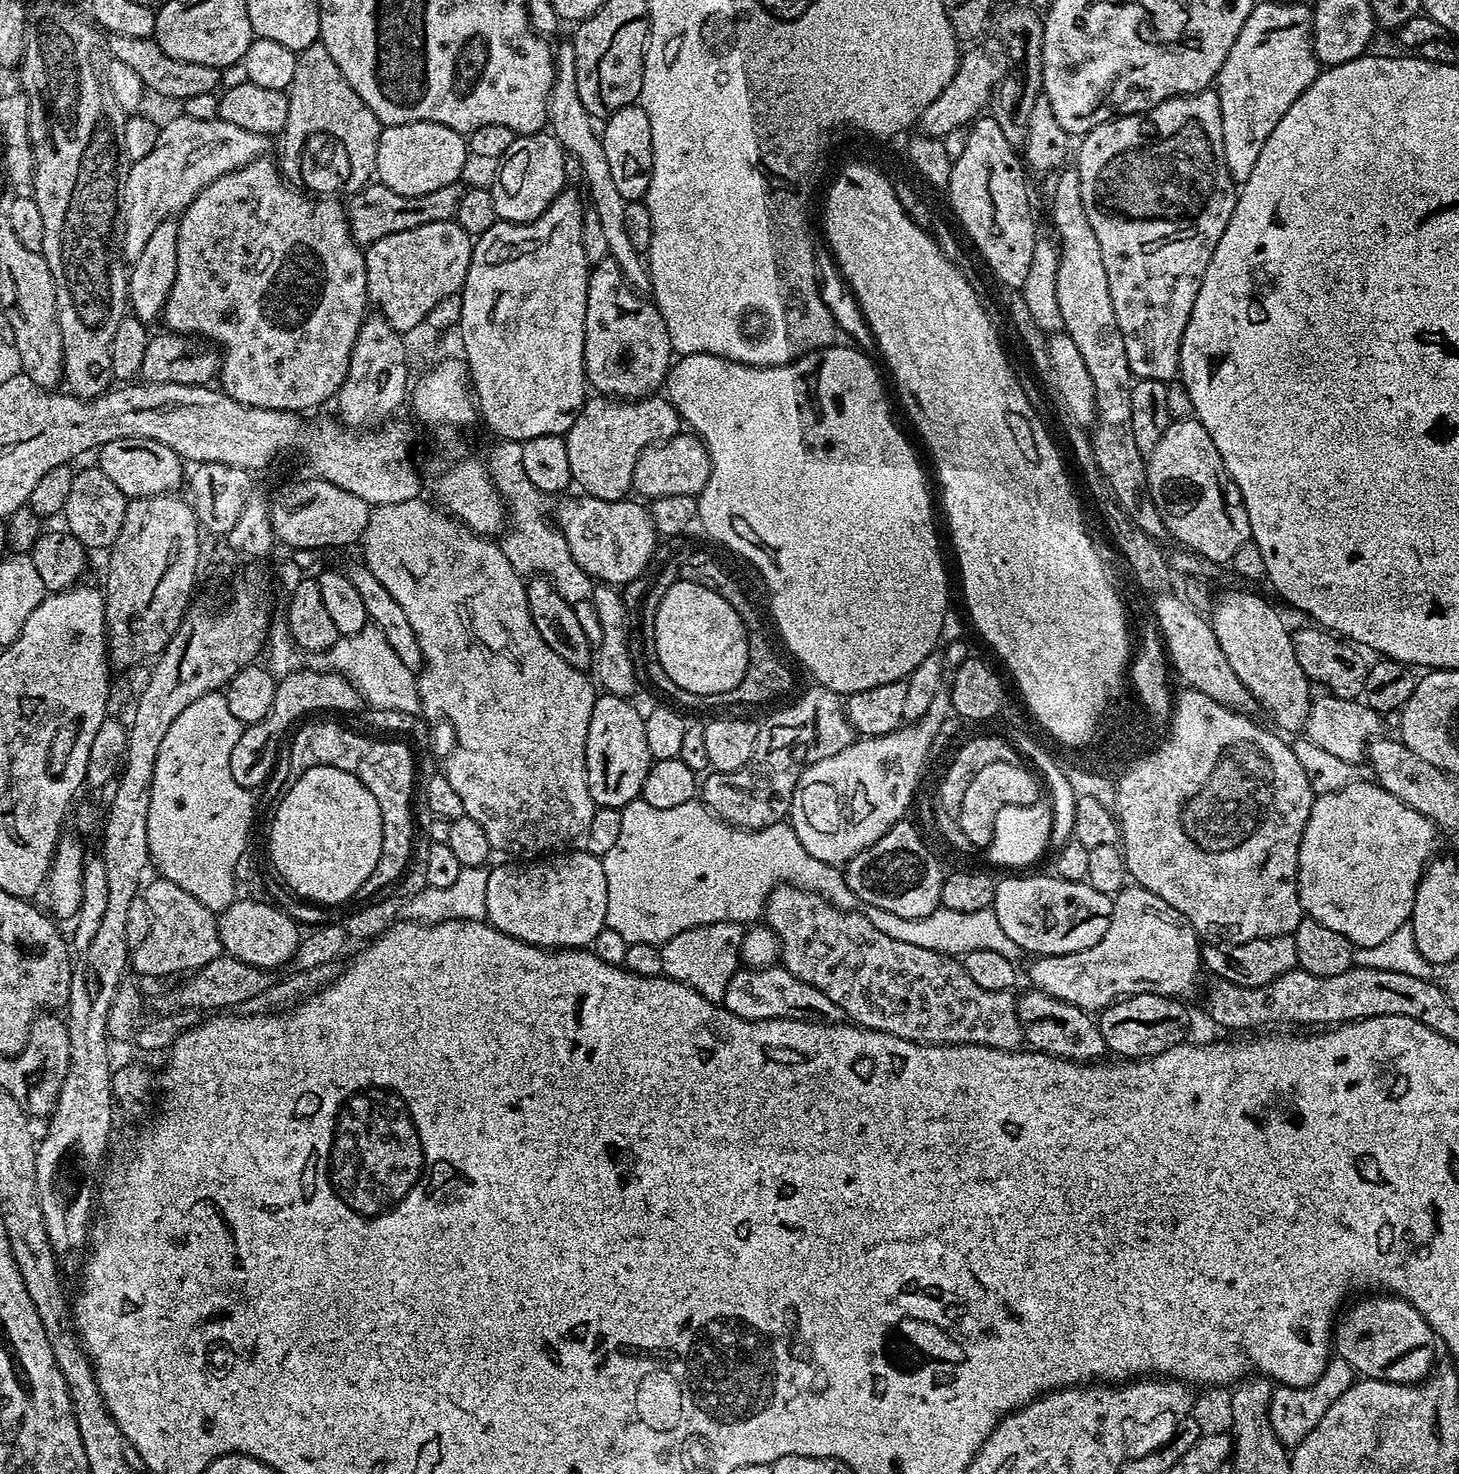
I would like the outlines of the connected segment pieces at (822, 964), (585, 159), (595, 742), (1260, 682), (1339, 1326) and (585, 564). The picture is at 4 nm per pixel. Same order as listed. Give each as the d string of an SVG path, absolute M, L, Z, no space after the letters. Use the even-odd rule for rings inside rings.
M786 883L777 886L768 895L768 901L764 904L763 923L772 928L777 936L777 941L780 944L779 959L782 961L782 967L790 974L794 974L794 978L798 978L803 984L809 984L818 990L822 990L822 994L826 994L826 998L830 998L830 1002L834 1002L844 1011L845 1017L851 1023L858 1024L862 1028L894 1034L894 1038L913 1040L919 1044L977 1044L978 1046L1016 1050L1025 1043L1024 1027L1020 1025L1020 1019L1016 1013L1017 997L1011 991L982 990L982 986L977 986L970 979L970 974L966 974L963 963L959 959L944 956L934 950L926 950L922 946L910 946L910 942L898 942L898 938L889 938L886 934L882 934L882 930L877 930L874 927L874 922L870 922L870 918L866 918L863 911L847 912L844 908L836 908L840 906L825 900L823 895L812 890L807 892L806 889L807 887L804 886Z
M564 42L561 48L554 52L556 77L552 83L552 93L548 99L548 123L556 141L564 147L569 157L578 160L581 166L583 183L588 183L588 196L591 211L596 212L602 231L606 234L608 256L618 262L618 268L626 278L626 282L641 294L652 291L652 275L648 273L645 257L630 242L630 234L626 234L626 202L622 198L614 177L610 175L610 162L606 162L606 150L601 133L594 125L594 117L582 106L582 98L578 98L578 78L574 62L574 46ZM592 199L592 204L591 200Z
M597 695L594 710L590 714L590 730L586 730L586 778L590 798L601 808L622 809L637 799L642 790L642 782L646 782L648 767L654 763L650 750L646 750L646 730L642 712L632 705L631 699L623 696Z
M1224 592L1220 601L1211 605L1210 623L1222 654L1226 654L1226 662L1242 678L1242 686L1250 690L1259 711L1264 711L1281 733L1299 733L1307 722L1314 696L1308 693L1308 676L1298 666L1298 658L1294 658L1292 632L1284 625L1283 618L1252 592Z
M1368 1294L1357 1300L1334 1325L1335 1355L1337 1352L1354 1371L1360 1372L1356 1374L1370 1380L1414 1384L1425 1379L1437 1363L1438 1349L1438 1337L1426 1318L1400 1296Z
M587 494L577 497L554 508L554 523L569 543L574 561L596 582L625 586L638 579L647 570L658 540L649 509L635 504L640 502L632 498L599 500Z

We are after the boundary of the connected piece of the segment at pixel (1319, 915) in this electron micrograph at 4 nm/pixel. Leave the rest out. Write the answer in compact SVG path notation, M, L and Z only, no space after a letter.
M1356 778L1333 792L1319 793L1312 801L1310 818L1306 822L1306 828L1302 830L1302 842L1298 846L1298 878L1296 879L1298 890L1296 893L1300 896L1300 905L1304 907L1305 917L1322 922L1322 926L1342 934L1356 948L1377 946L1378 943L1385 941L1390 934L1393 934L1394 930L1398 930L1411 921L1416 887L1424 876L1424 870L1428 867L1429 860L1433 859L1435 852L1432 851L1436 848L1436 835L1438 835L1438 829L1429 816L1418 814L1418 810L1414 810L1410 806L1406 806L1406 802L1394 798L1394 794L1387 792L1379 782L1368 780Z

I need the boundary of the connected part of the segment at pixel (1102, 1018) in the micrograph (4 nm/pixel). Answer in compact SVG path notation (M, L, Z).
M1147 992L1137 996L1126 996L1099 1013L1098 1023L1109 1053L1117 1052L1120 1058L1147 1058L1162 1050L1170 1050L1176 1044L1185 1043L1192 1016L1183 999Z

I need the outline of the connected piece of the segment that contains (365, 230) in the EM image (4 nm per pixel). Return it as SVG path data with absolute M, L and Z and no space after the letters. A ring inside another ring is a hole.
M457 182L442 186L442 190L430 190L430 194L398 194L385 184L369 183L367 188L360 189L346 204L352 236L357 244L367 246L378 238L386 238L402 230L414 230L414 226L430 226L430 222L453 219L466 191L465 185L462 185Z

